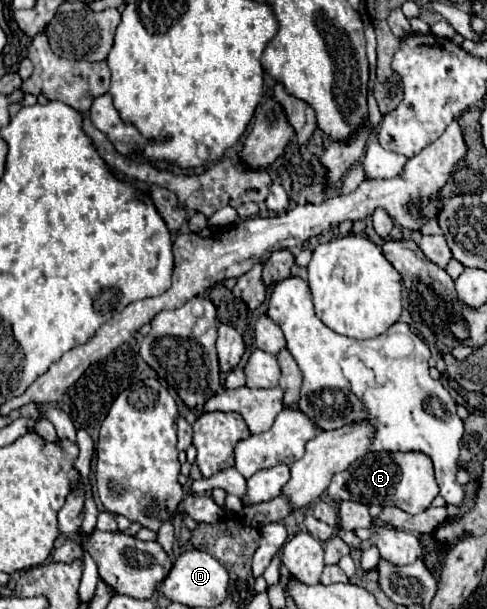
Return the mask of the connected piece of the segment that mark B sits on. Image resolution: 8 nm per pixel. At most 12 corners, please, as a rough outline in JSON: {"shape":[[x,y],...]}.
{"shape":[[369,452],[335,474],[333,502],[421,514],[439,494],[429,456]]}

